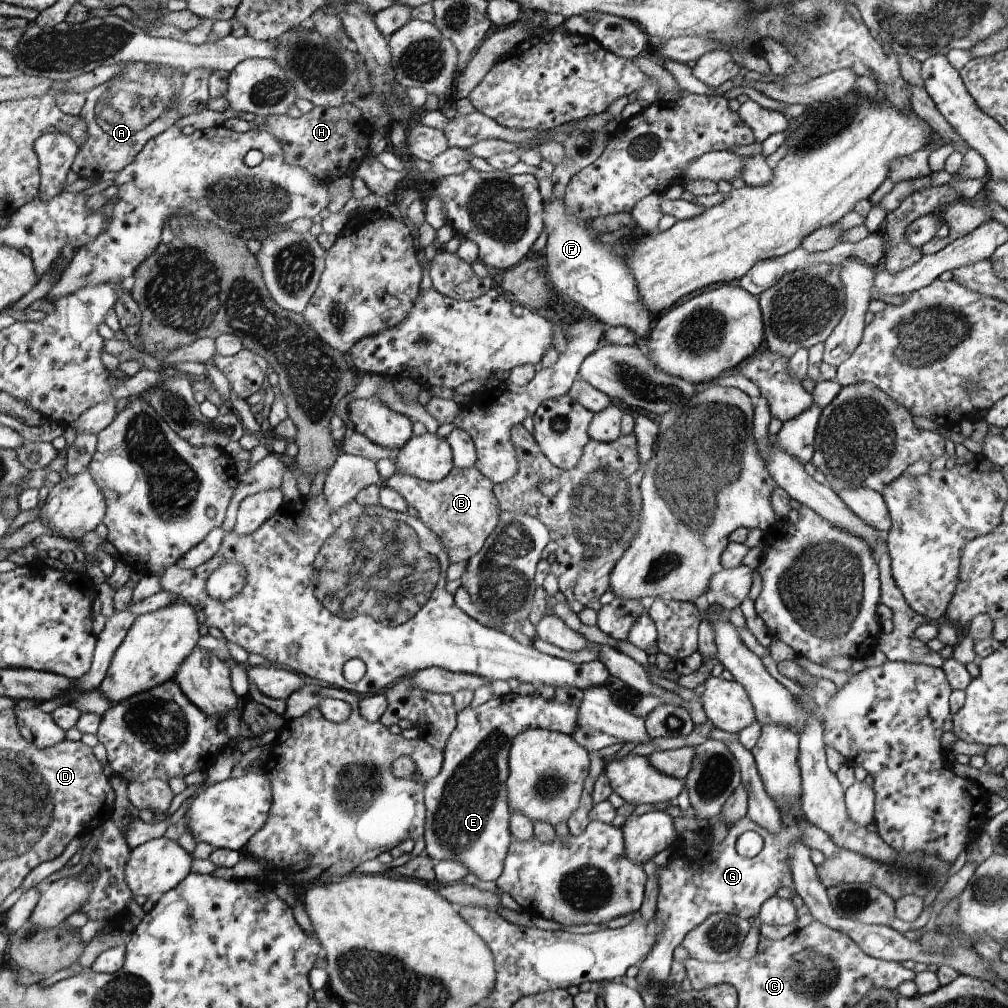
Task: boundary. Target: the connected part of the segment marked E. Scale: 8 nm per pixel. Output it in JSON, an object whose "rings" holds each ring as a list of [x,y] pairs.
{"rings":[[[508,694],[496,700],[489,700],[482,704],[475,710],[466,709],[459,716],[459,725],[456,726],[454,732],[447,740],[447,745],[443,748],[443,766],[440,769],[438,776],[425,781],[425,794],[426,794],[426,832],[423,834],[425,838],[425,849],[427,855],[434,860],[434,862],[441,861],[444,859],[457,860],[463,863],[470,873],[475,874],[480,880],[494,882],[498,881],[499,877],[503,874],[505,868],[505,862],[507,854],[509,853],[510,846],[513,844],[514,836],[511,833],[511,818],[512,810],[510,804],[507,802],[507,778],[509,774],[509,750],[513,738],[518,734],[522,733],[524,729],[530,729],[532,727],[548,729],[551,731],[558,731],[566,733],[571,736],[577,721],[577,710],[578,707],[569,704],[560,704],[556,699],[547,700],[542,696],[536,695],[525,695],[521,696],[516,694]]]}

